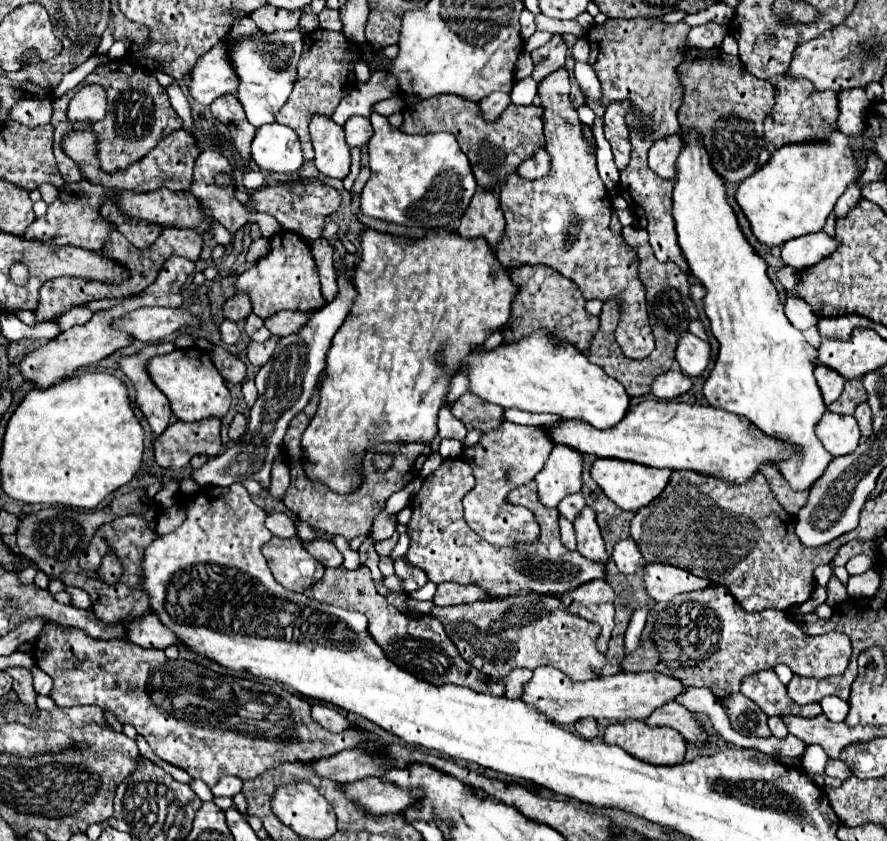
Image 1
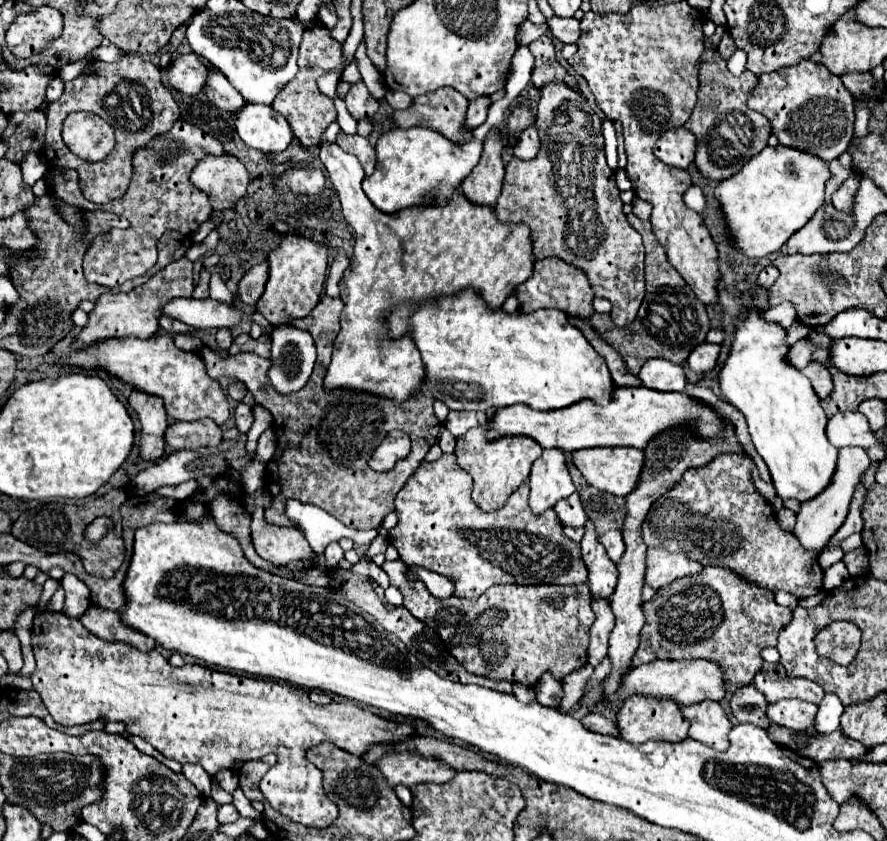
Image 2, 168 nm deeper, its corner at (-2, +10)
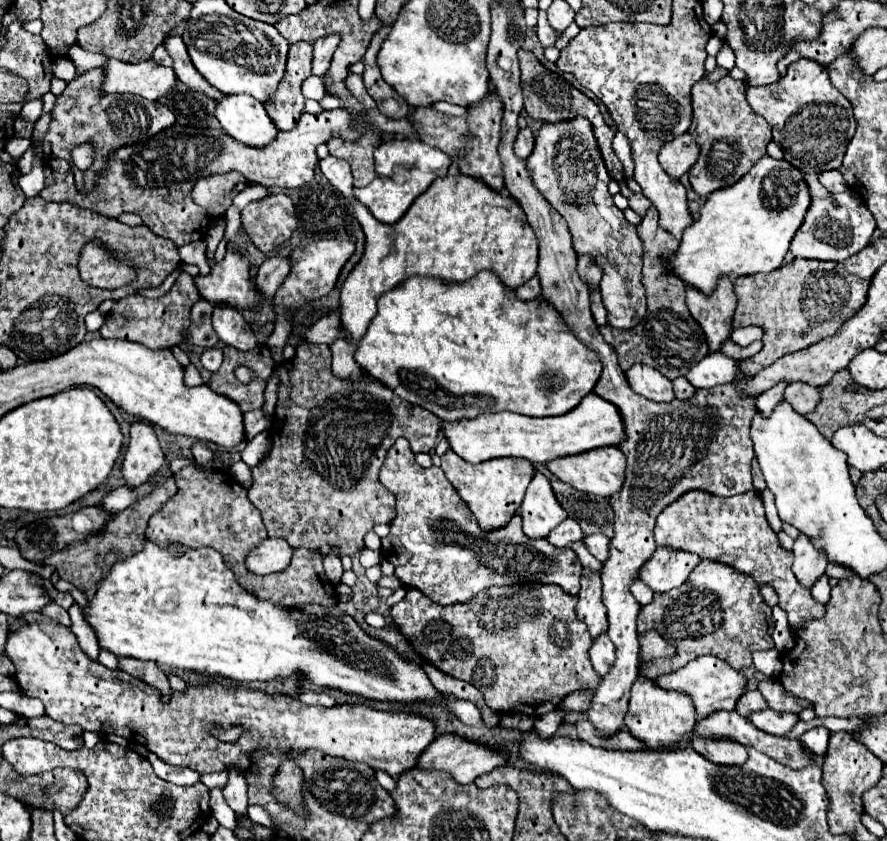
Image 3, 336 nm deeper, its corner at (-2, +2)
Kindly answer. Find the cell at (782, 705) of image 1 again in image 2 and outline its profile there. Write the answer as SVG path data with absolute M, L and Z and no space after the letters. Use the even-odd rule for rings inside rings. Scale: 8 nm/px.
M764 664L762 670L754 676L754 686L766 696L770 704L782 698L798 698L818 704L824 698L824 690L816 682L790 678L782 664Z

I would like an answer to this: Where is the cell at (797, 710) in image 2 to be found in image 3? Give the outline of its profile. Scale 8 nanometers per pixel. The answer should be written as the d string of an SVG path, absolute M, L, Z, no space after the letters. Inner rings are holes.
M766 708L766 710L760 710L760 712L752 712L748 716L748 720L758 730L764 730L766 734L772 734L772 736L788 736L788 732L798 722L798 716L796 714L790 714L790 712L776 712L776 710Z

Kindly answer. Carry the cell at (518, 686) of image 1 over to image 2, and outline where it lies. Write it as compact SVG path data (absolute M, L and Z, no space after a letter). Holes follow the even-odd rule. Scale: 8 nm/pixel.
M514 682L512 686L513 686L513 694L521 702L528 703L536 700L535 691L533 688L529 688L522 684L518 684L518 682Z

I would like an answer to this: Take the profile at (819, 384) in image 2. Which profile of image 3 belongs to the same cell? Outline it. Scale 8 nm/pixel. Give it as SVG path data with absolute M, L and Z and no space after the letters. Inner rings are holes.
M794 382L794 384L786 386L782 400L786 400L798 414L808 414L818 406L820 388L808 386L802 382Z

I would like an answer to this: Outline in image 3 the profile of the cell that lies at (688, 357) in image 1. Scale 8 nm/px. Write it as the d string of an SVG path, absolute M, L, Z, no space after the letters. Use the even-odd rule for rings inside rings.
M716 352L716 354L708 354L696 366L692 366L686 378L694 388L712 388L718 384L734 382L736 370L738 368L734 364L734 358L728 358L722 352Z

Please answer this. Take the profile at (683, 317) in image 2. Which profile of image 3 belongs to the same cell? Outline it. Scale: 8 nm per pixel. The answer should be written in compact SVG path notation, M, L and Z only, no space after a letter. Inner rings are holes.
M654 206L648 208L642 224L638 226L640 240L644 242L644 288L648 298L648 314L644 322L640 322L634 330L618 330L612 326L600 326L600 334L604 340L616 350L618 364L622 370L642 362L664 374L668 380L686 376L686 372L708 354L708 344L704 332L698 322L692 320L686 308L686 286L672 274L664 274L662 256L670 256L676 252L678 240L658 224L658 210Z

